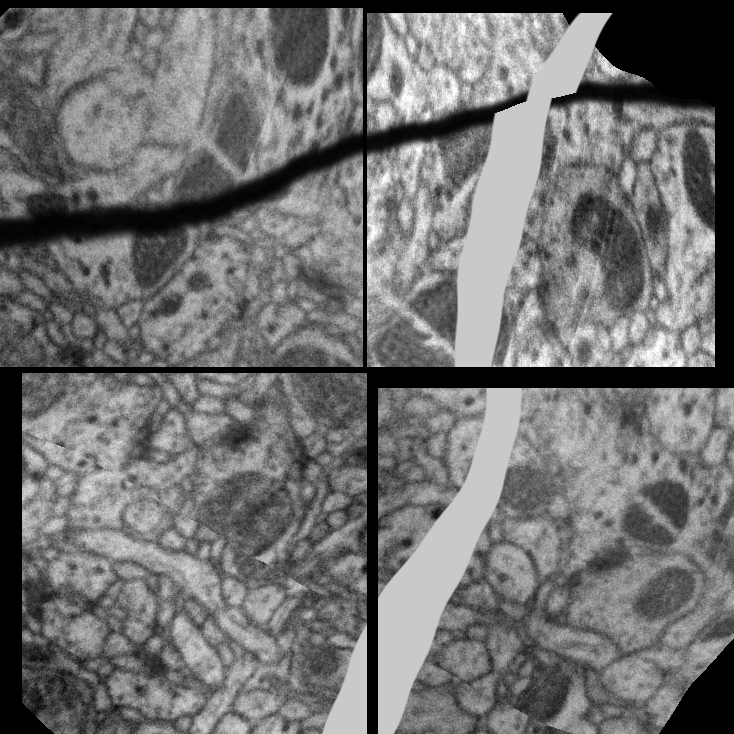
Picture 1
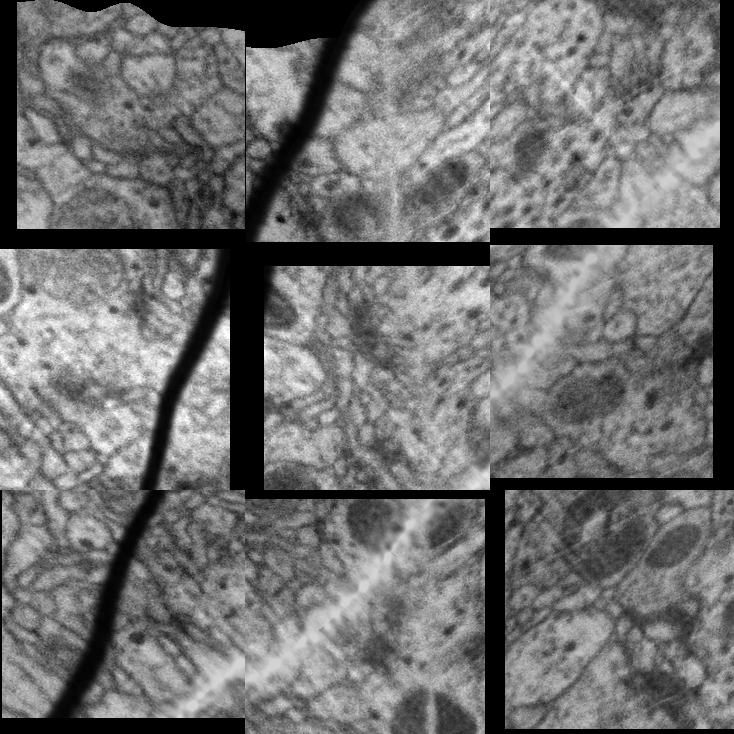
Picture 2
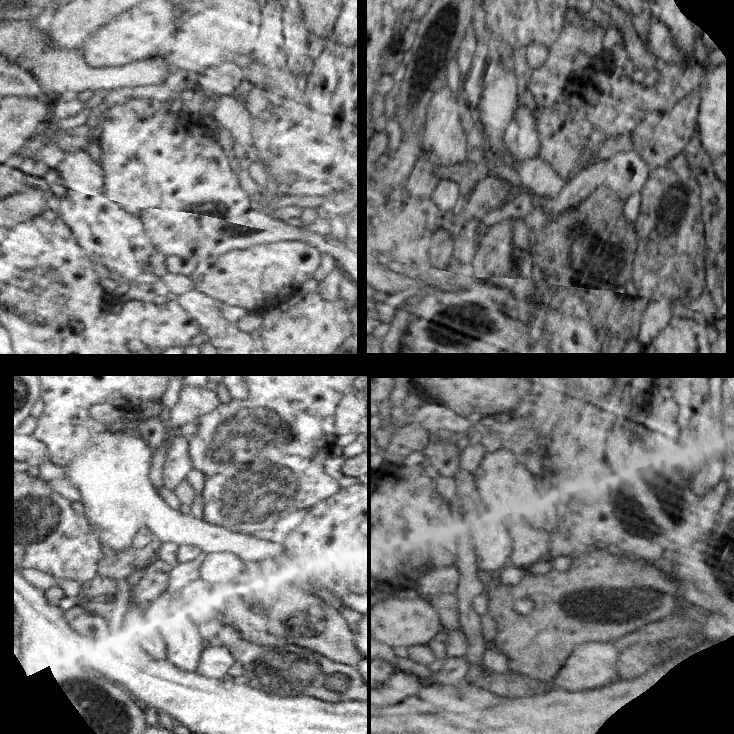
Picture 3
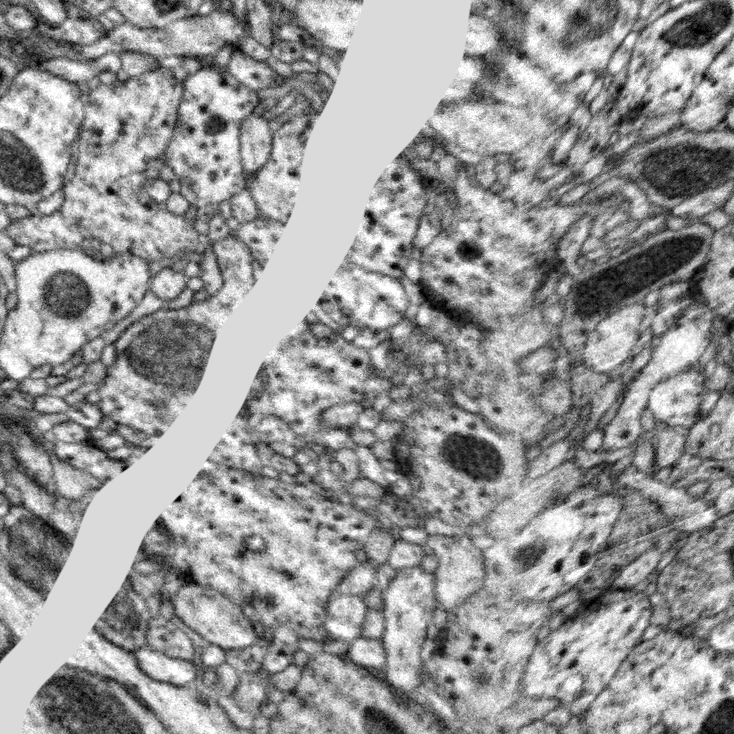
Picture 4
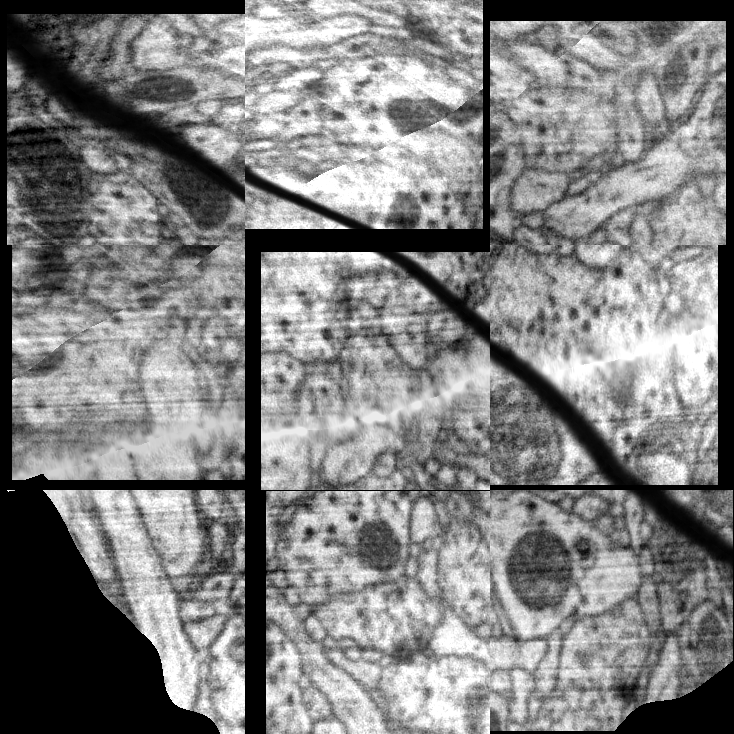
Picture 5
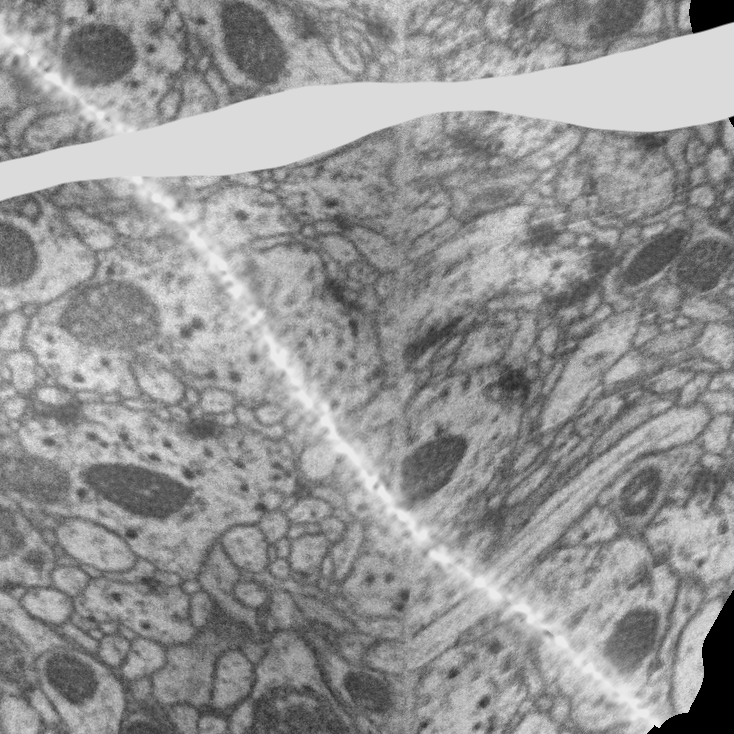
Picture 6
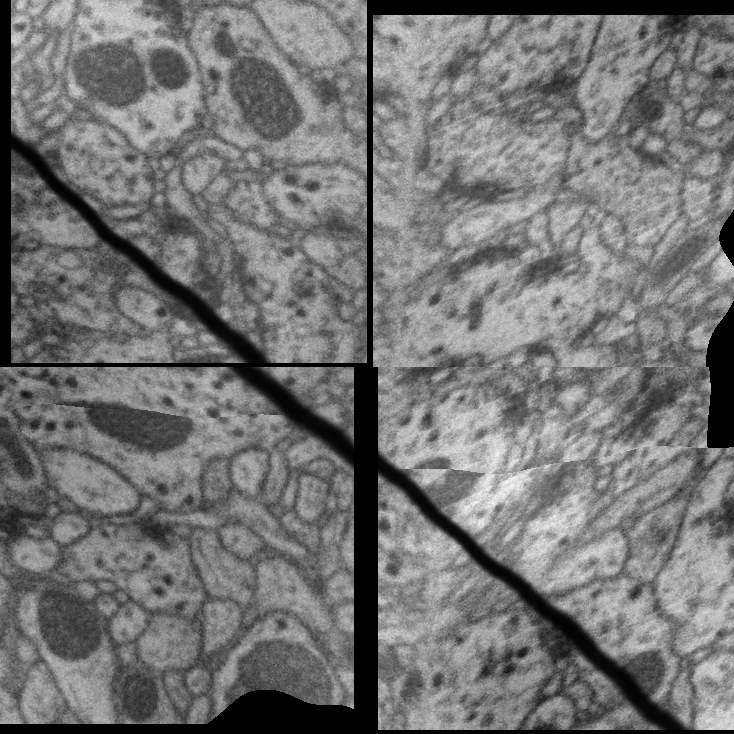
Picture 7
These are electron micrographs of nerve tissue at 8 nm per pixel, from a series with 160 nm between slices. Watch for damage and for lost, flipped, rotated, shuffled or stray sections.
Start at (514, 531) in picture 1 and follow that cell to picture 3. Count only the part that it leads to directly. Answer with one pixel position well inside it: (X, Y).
(529, 545)

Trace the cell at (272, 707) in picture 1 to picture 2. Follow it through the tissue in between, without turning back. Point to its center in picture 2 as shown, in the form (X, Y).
(32, 541)

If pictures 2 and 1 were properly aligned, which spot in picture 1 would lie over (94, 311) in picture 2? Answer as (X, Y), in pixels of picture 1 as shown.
(62, 396)

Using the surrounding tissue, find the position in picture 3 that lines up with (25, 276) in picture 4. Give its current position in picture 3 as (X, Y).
(59, 479)

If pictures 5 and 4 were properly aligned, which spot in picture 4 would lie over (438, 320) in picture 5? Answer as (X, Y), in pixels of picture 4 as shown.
(373, 374)

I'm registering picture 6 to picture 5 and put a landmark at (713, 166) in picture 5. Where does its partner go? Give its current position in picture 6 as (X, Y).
(281, 682)

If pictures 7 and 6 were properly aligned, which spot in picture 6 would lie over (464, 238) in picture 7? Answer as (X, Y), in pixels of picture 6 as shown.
(462, 197)

